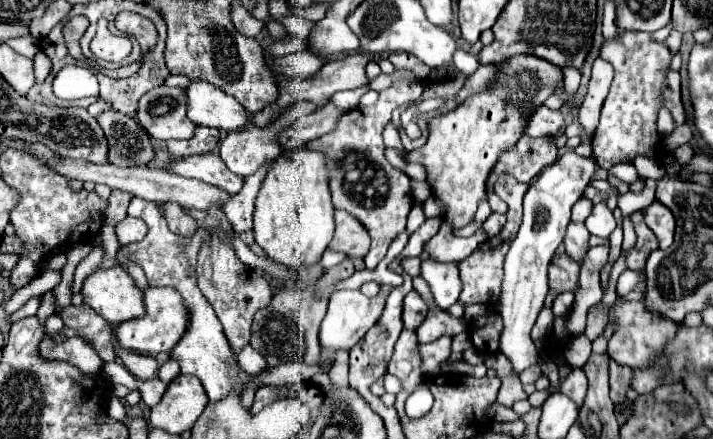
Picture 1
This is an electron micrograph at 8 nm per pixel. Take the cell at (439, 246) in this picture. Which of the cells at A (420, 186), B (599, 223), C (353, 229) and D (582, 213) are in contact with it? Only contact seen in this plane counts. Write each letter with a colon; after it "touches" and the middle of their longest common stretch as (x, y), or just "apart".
A: apart
B: apart
C: apart
D: apart

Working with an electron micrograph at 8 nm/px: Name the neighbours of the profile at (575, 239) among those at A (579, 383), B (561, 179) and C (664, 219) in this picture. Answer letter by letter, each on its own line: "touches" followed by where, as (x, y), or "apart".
A: apart
B: touches (566, 231)
C: apart

